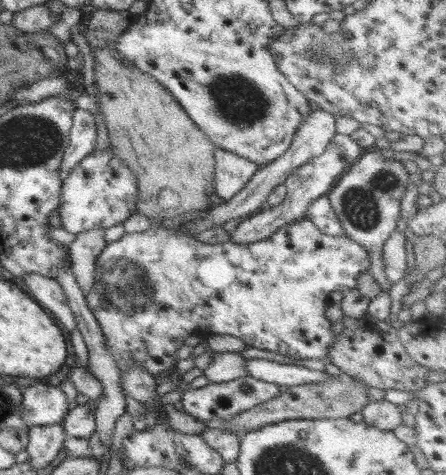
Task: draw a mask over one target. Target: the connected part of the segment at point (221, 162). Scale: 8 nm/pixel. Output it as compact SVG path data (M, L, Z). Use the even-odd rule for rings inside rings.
M218 148L214 151L214 162L214 193L226 201L240 192L259 169L254 162Z

